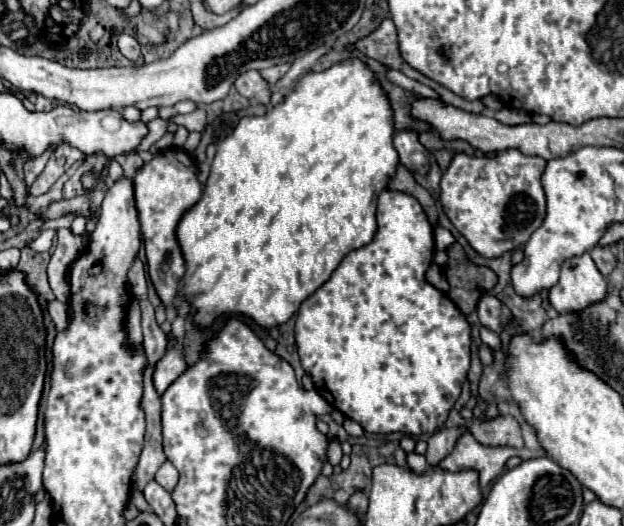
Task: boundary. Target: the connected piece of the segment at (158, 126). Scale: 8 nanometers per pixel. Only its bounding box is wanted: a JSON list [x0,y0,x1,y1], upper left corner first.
[139,118,171,150]

